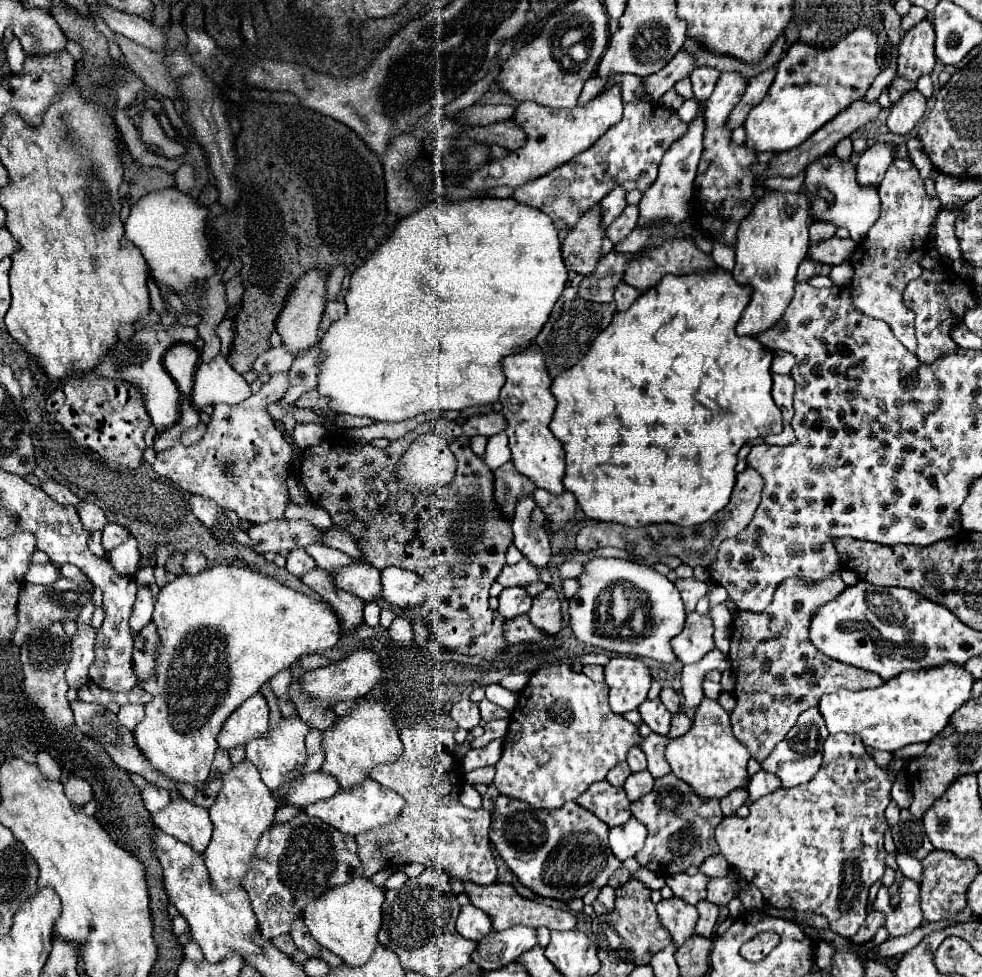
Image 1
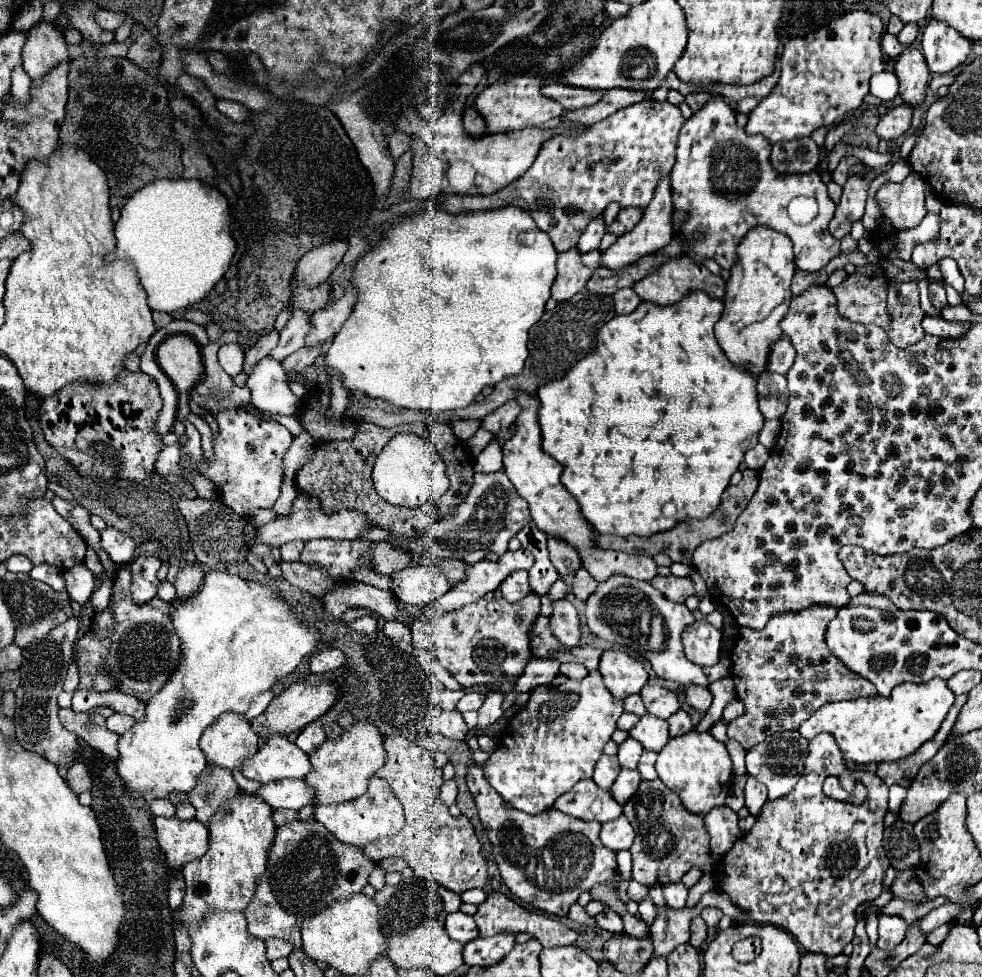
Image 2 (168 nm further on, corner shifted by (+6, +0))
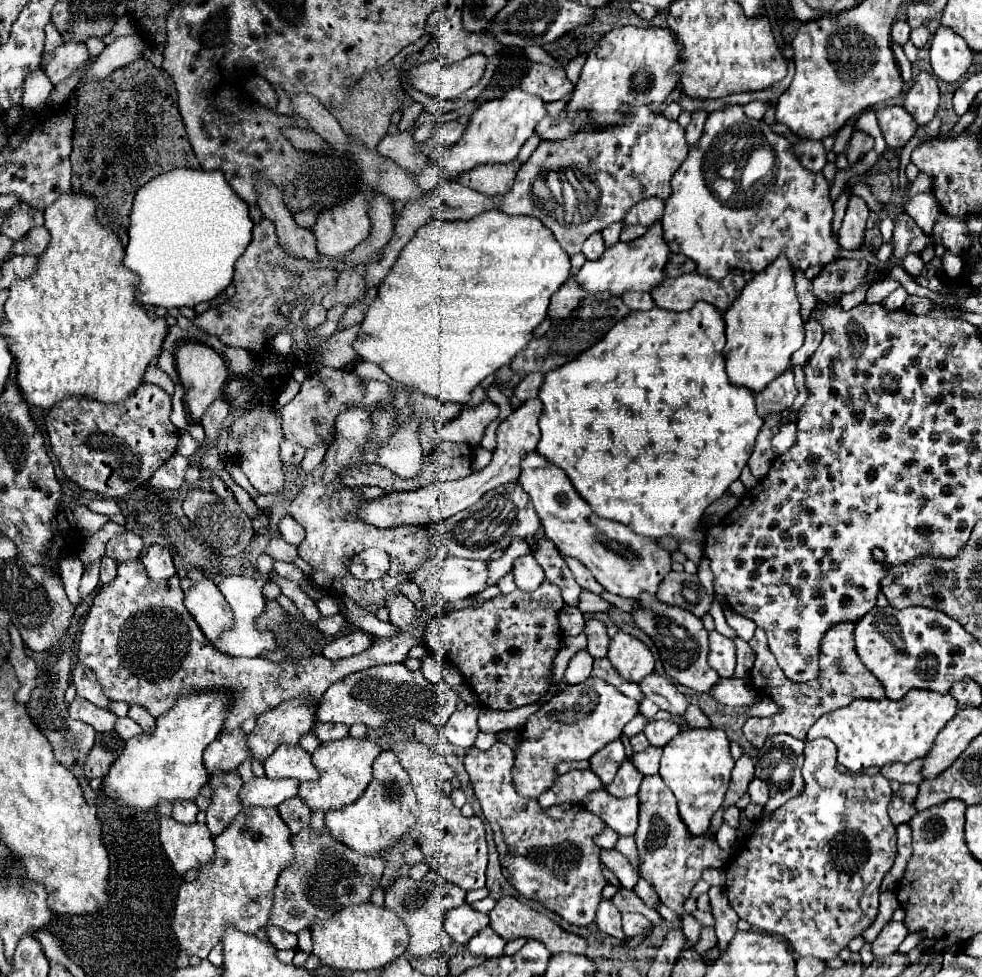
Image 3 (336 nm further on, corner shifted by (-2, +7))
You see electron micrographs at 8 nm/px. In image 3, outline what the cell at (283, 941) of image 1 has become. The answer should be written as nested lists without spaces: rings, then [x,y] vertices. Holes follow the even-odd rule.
[[[269,926],[267,928],[267,936],[269,942],[277,948],[277,950],[287,950],[287,948],[297,948],[297,936],[291,932],[285,932],[277,926]]]

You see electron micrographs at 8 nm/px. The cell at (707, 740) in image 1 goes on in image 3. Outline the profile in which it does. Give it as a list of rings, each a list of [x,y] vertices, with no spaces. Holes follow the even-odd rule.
[[[717,728],[683,730],[663,748],[659,776],[677,796],[679,816],[687,826],[689,836],[701,836],[707,832],[709,820],[721,806],[723,796],[729,788],[733,764],[735,762],[729,754],[729,740],[725,732]]]

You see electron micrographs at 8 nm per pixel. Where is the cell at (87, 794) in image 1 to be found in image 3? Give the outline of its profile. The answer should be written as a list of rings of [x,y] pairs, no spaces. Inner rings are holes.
[[[93,746],[87,762],[85,762],[85,776],[87,778],[103,778],[111,764],[115,762],[115,754],[105,750],[103,746]]]

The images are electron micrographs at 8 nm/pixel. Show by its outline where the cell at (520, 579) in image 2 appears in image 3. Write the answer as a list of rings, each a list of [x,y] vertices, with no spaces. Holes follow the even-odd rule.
[[[533,554],[517,558],[517,562],[513,562],[513,574],[515,574],[517,588],[519,590],[527,590],[527,592],[537,590],[537,586],[545,580],[545,572],[537,564]]]

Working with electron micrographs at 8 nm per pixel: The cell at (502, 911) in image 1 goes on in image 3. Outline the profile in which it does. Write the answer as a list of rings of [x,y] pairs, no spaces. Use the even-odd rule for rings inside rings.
[[[503,896],[497,906],[491,910],[489,914],[491,918],[491,928],[507,942],[511,940],[517,940],[517,938],[529,938],[529,940],[539,940],[545,944],[545,948],[555,956],[555,954],[561,954],[561,952],[569,952],[569,954],[585,954],[585,948],[587,948],[587,942],[585,938],[581,936],[575,936],[575,934],[569,934],[565,930],[561,930],[551,918],[531,910],[529,906],[521,904],[517,898],[513,896]]]

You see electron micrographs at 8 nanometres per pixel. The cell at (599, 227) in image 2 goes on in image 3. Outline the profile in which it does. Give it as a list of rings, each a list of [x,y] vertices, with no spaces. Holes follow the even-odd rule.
[[[593,234],[593,238],[585,240],[583,254],[585,254],[587,260],[597,260],[597,258],[603,256],[603,252],[605,252],[605,244],[603,244],[601,234]]]

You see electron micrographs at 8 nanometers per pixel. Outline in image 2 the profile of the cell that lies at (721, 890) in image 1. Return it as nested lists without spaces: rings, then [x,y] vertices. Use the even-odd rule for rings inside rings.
[[[705,907],[705,909],[701,911],[701,917],[705,919],[705,923],[707,923],[709,927],[713,927],[713,925],[719,923],[719,919],[723,917],[723,913],[721,913],[721,909],[717,909],[717,907]]]

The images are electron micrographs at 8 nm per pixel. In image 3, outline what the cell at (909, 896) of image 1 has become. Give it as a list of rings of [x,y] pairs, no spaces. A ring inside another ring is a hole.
[[[903,922],[885,924],[885,928],[879,932],[875,942],[871,944],[873,956],[879,958],[879,956],[889,956],[889,954],[897,952],[897,948],[905,940],[905,936],[907,936],[907,930],[905,930]]]

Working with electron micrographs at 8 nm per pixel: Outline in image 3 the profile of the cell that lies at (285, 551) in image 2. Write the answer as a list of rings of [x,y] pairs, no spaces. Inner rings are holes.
[[[291,516],[281,518],[281,522],[279,522],[279,532],[281,532],[281,536],[283,536],[289,544],[295,544],[295,546],[299,546],[299,544],[303,542],[303,538],[305,538],[303,526],[301,526],[297,520],[293,520]]]

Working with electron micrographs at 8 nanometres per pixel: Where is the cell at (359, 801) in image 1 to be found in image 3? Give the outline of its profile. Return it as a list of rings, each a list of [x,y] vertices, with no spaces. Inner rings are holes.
[[[381,752],[373,762],[373,780],[359,800],[343,810],[331,810],[325,814],[325,826],[331,836],[359,854],[377,854],[389,850],[403,834],[407,834],[417,822],[417,798],[409,780],[409,774],[399,764],[393,752]]]

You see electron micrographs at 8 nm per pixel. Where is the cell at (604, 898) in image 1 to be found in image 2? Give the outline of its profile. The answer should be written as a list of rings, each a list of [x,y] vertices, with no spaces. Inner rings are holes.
[[[603,909],[597,917],[595,917],[597,925],[609,933],[623,933],[623,923],[621,923],[621,917],[613,911],[613,909]]]

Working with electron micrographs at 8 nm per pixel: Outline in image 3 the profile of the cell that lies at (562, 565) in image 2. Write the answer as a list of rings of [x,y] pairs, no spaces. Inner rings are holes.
[[[565,558],[565,562],[567,562],[567,566],[571,568],[577,584],[579,584],[583,590],[589,590],[589,592],[593,592],[593,594],[597,594],[597,596],[601,596],[601,594],[605,592],[605,588],[595,582],[595,578],[589,574],[589,570],[585,570],[585,566],[581,566],[581,562],[577,562],[575,558]]]

